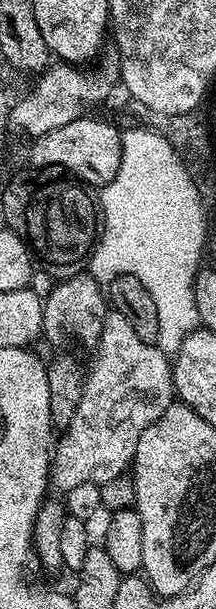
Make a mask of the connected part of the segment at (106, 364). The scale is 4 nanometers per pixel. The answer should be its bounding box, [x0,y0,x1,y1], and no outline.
[51,313,176,492]

